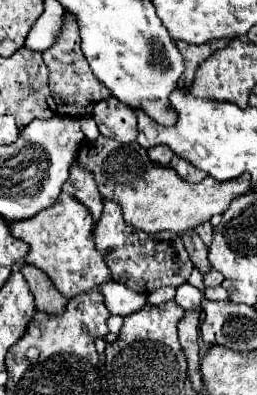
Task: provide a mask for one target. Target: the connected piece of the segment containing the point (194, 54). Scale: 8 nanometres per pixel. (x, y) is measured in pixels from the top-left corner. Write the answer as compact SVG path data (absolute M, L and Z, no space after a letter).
M213 40L213 42L207 42L207 44L201 44L201 46L191 46L187 42L177 42L177 48L179 52L183 54L185 58L185 72L183 72L183 78L185 78L185 88L191 86L193 82L193 76L199 68L199 64L205 62L207 56L211 56L215 50L221 50L227 46L229 40Z

